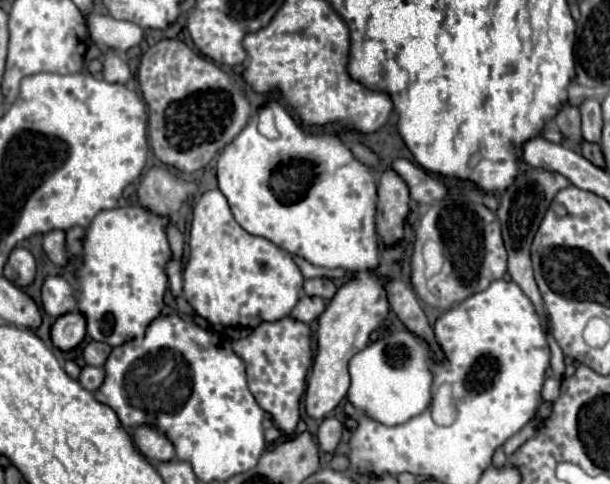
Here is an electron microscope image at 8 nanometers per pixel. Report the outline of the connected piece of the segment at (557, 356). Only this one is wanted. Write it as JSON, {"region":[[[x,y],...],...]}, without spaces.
{"region":[[[550,331],[547,332],[548,345],[551,352],[550,368],[553,371],[555,377],[563,378],[565,374],[566,364],[564,361],[564,353],[560,346],[558,346],[556,340],[554,340]]]}

